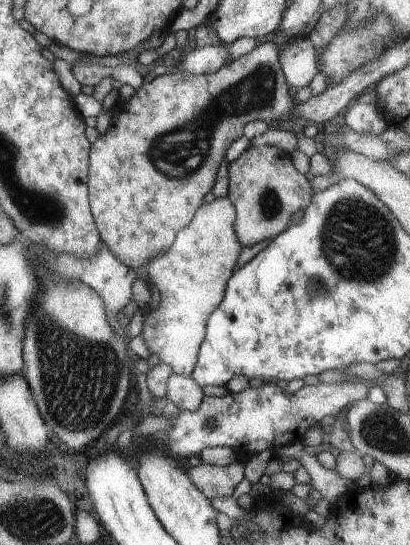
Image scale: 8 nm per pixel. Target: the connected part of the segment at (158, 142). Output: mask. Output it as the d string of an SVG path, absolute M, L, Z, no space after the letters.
M260 41L251 52L238 56L234 60L230 59L222 64L216 72L205 75L193 75L188 73L172 72L168 70L158 70L146 79L135 91L129 91L128 98L119 100L112 109L112 118L106 132L98 135L94 142L90 143L89 163L87 166L87 195L89 209L93 216L96 230L101 242L109 248L119 261L122 261L128 268L140 270L150 262L150 259L160 256L172 244L176 233L190 222L196 209L202 204L204 194L215 187L216 170L223 161L226 149L241 135L241 128L250 121L263 120L279 122L280 118L287 118L289 110L295 105L292 98L292 90L285 83L285 78L281 69L280 61L277 57L278 50L271 41Z

